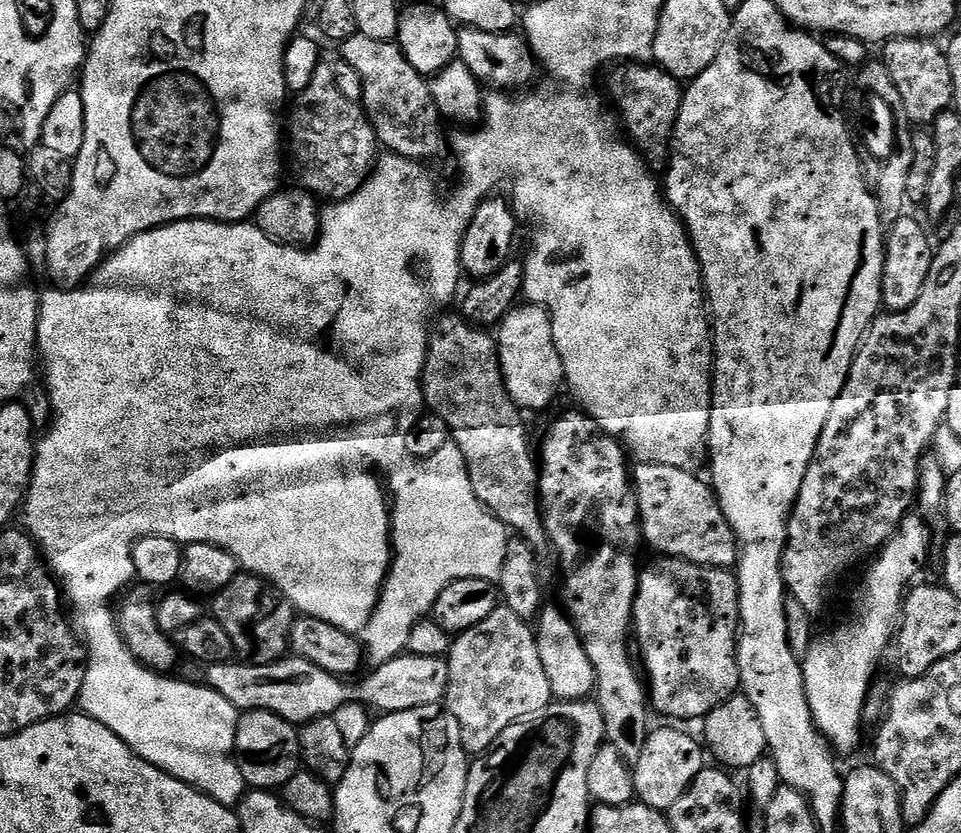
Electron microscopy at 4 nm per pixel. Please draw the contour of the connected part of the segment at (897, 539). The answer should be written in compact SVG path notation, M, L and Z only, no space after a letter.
M920 514L905 516L900 529L884 543L883 548L867 565L869 568L864 576L864 601L861 602L860 609L837 628L832 628L821 636L819 633L813 639L808 653L802 657L810 714L817 730L837 753L852 752L860 744L860 720L865 719L864 706L870 699L868 683L871 682L884 651L887 648L889 651L893 643L905 595L928 560L928 551L932 548L932 532L923 519L927 520Z

